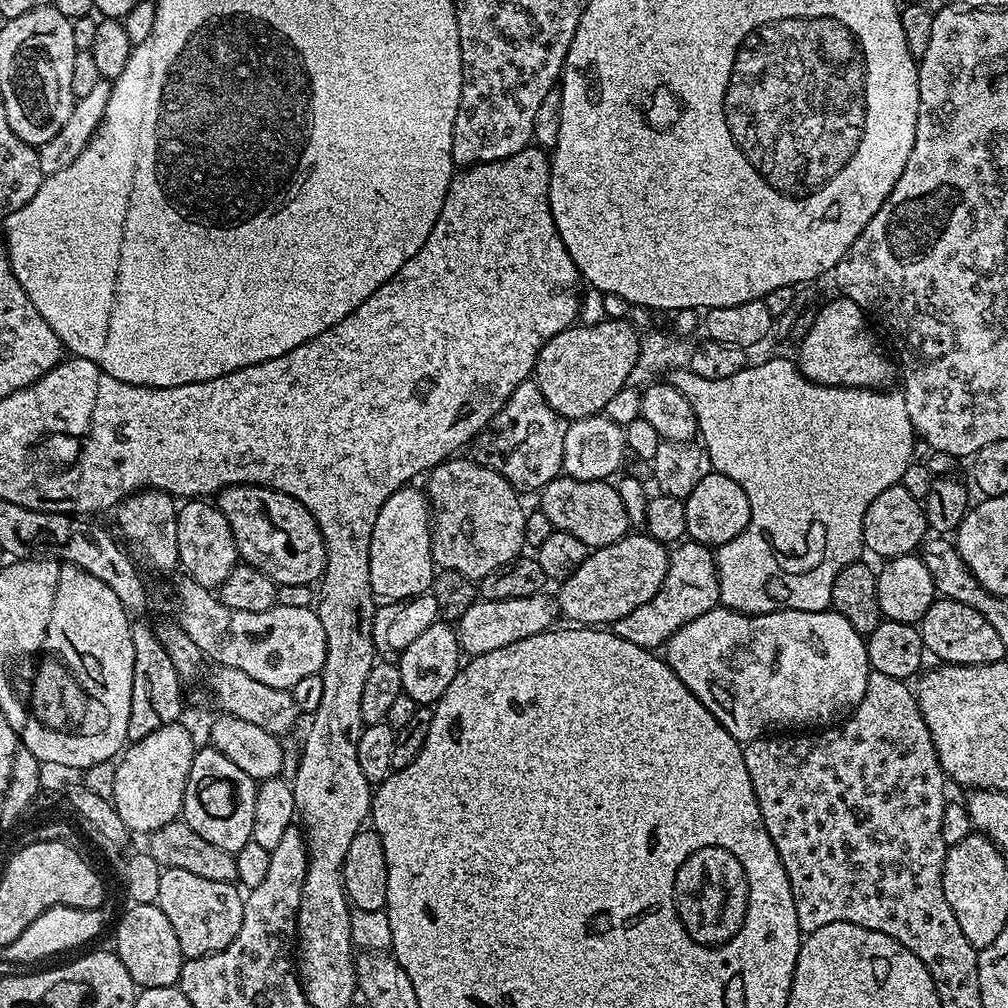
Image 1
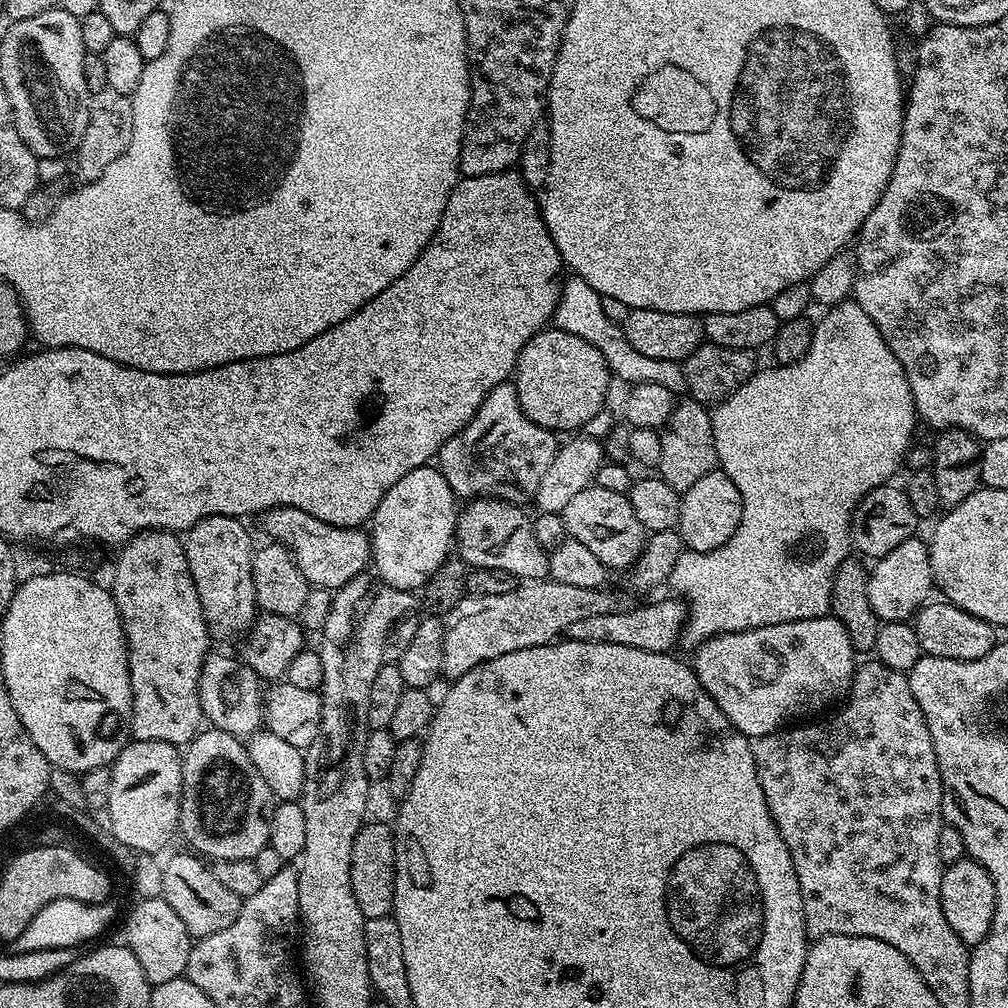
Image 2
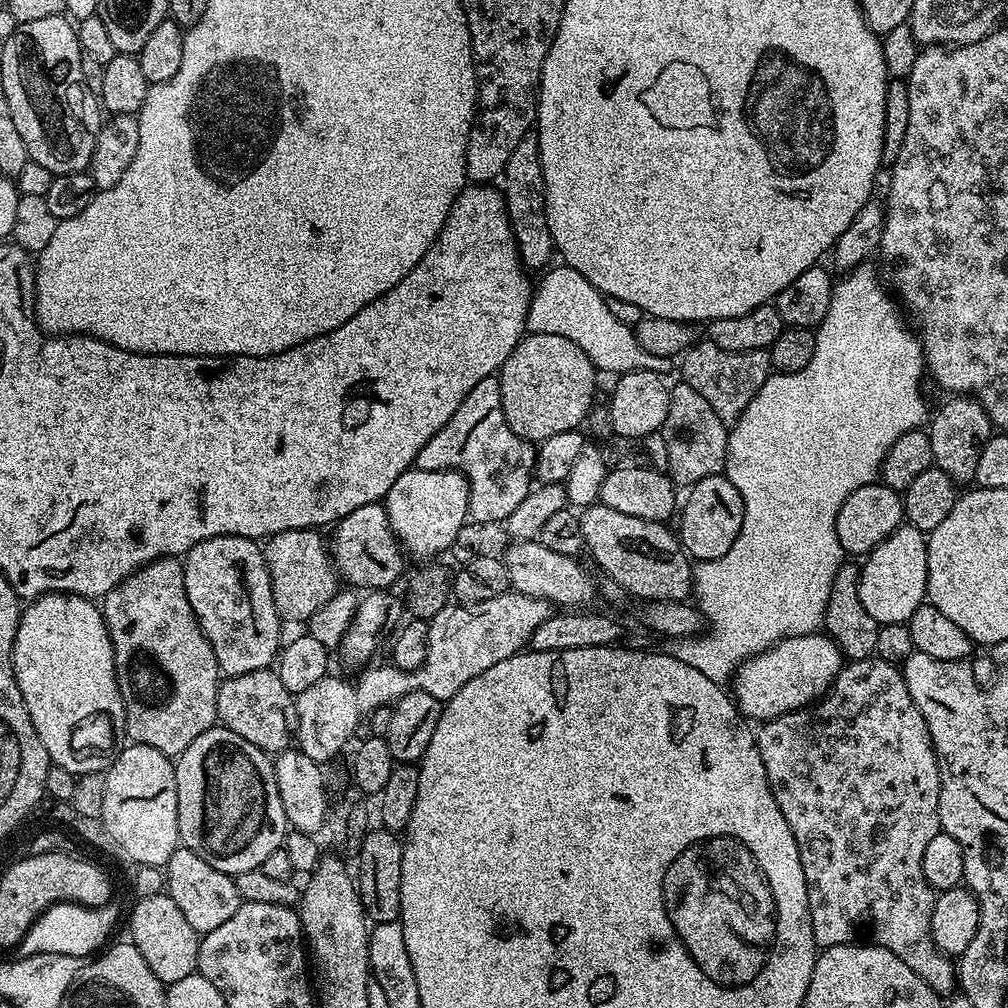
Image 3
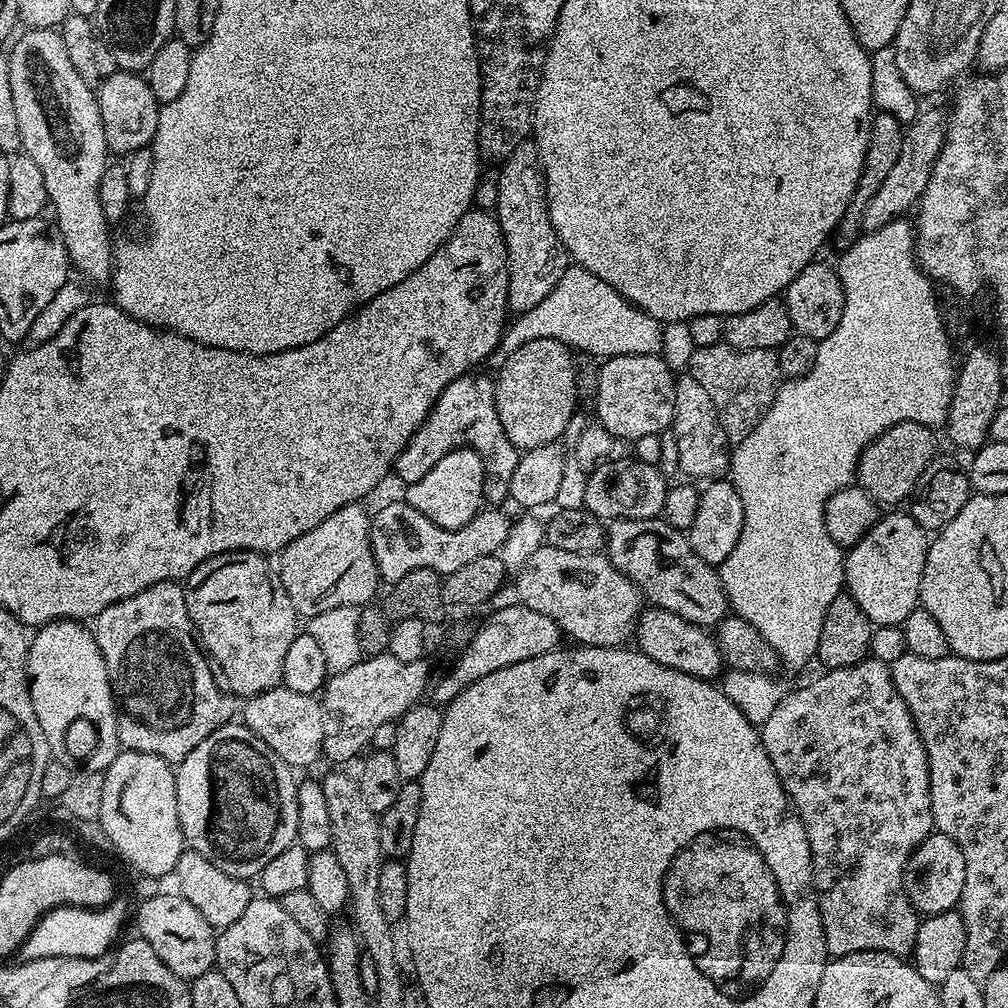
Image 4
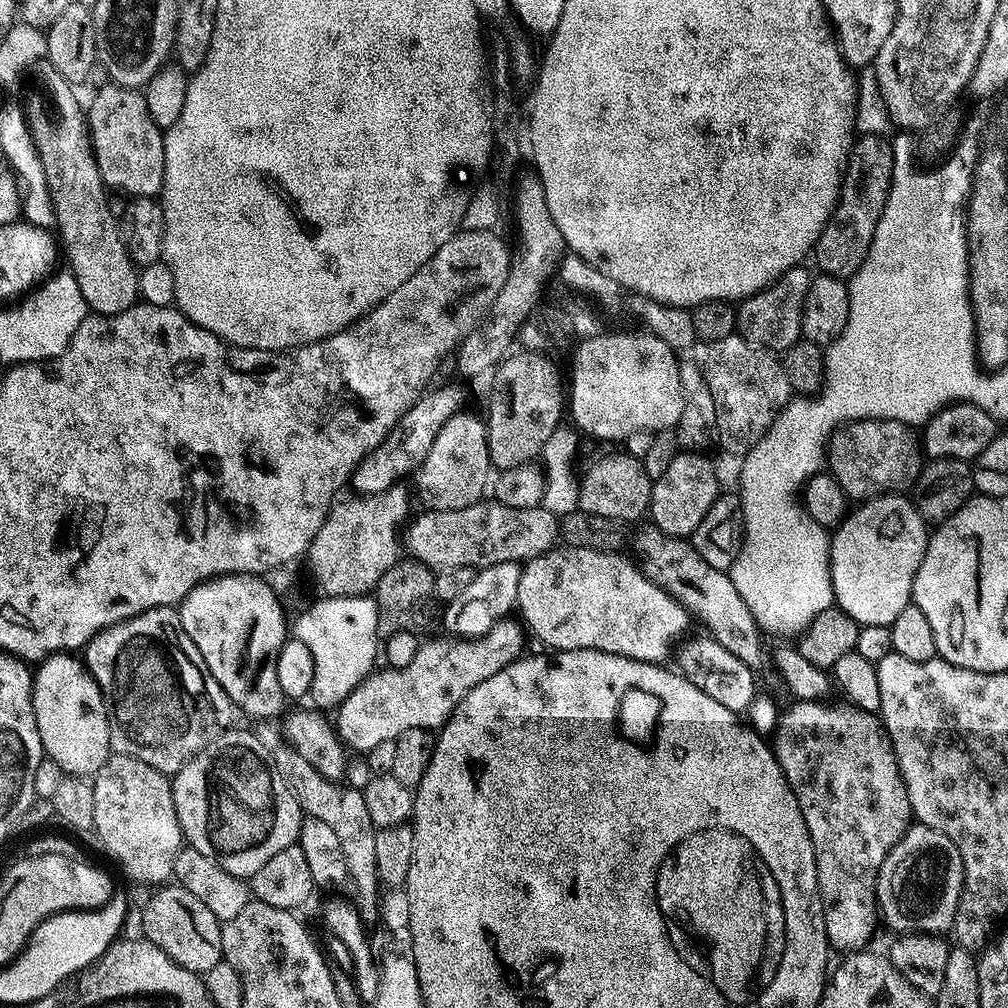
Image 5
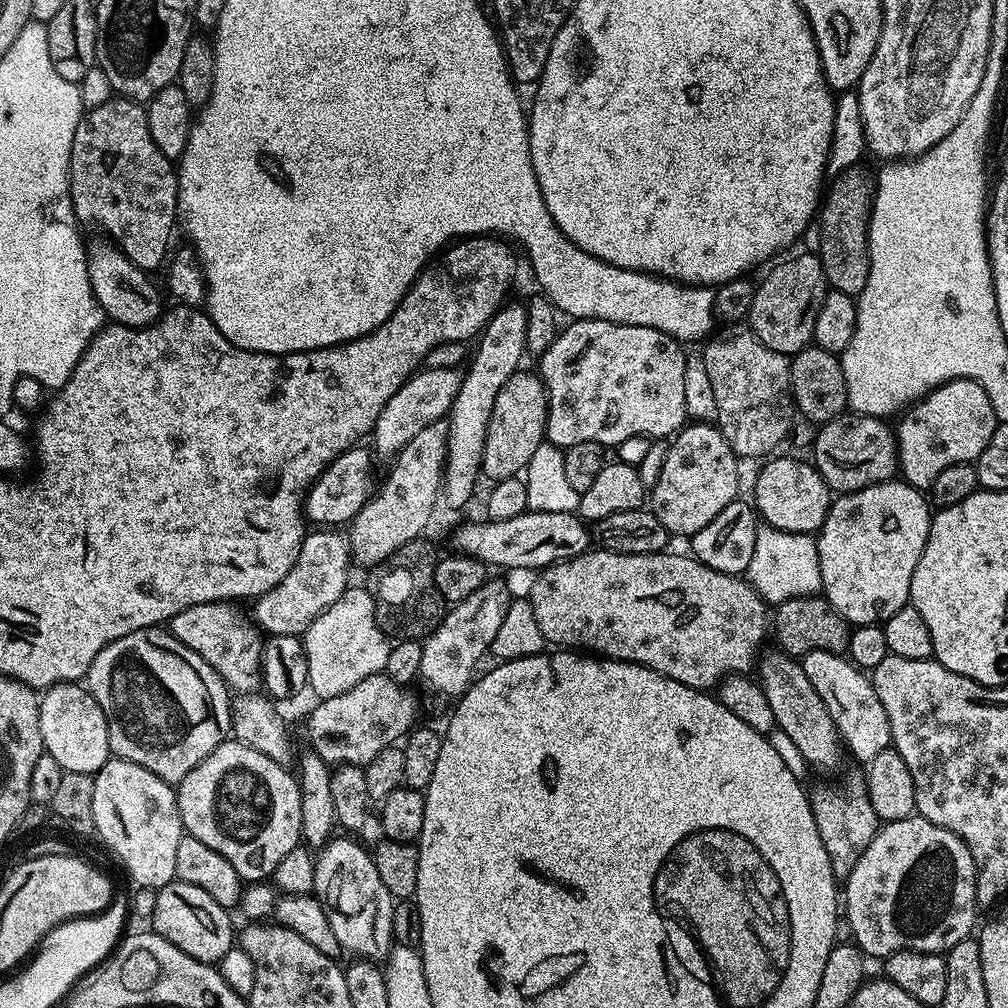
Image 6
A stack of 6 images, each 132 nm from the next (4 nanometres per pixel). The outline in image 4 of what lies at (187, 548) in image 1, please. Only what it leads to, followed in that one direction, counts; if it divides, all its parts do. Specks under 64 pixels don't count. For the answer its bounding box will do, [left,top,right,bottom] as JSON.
[183,552,298,698]

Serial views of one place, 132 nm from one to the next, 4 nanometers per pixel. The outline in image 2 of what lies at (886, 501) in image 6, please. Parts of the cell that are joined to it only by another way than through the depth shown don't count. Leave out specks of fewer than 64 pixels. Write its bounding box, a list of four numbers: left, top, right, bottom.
[868,538,933,622]

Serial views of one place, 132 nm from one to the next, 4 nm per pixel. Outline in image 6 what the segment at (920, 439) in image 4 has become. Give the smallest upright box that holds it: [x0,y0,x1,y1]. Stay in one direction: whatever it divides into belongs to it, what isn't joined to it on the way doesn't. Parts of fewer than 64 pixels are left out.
[814,414,898,494]

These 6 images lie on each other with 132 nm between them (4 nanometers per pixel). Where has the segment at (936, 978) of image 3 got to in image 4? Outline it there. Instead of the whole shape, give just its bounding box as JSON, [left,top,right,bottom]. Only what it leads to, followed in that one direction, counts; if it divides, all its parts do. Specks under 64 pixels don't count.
[759,658,934,958]

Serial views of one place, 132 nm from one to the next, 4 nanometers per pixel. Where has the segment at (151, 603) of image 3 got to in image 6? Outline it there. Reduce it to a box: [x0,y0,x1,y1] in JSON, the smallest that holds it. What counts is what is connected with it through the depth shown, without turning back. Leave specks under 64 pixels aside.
[86,626,232,786]

